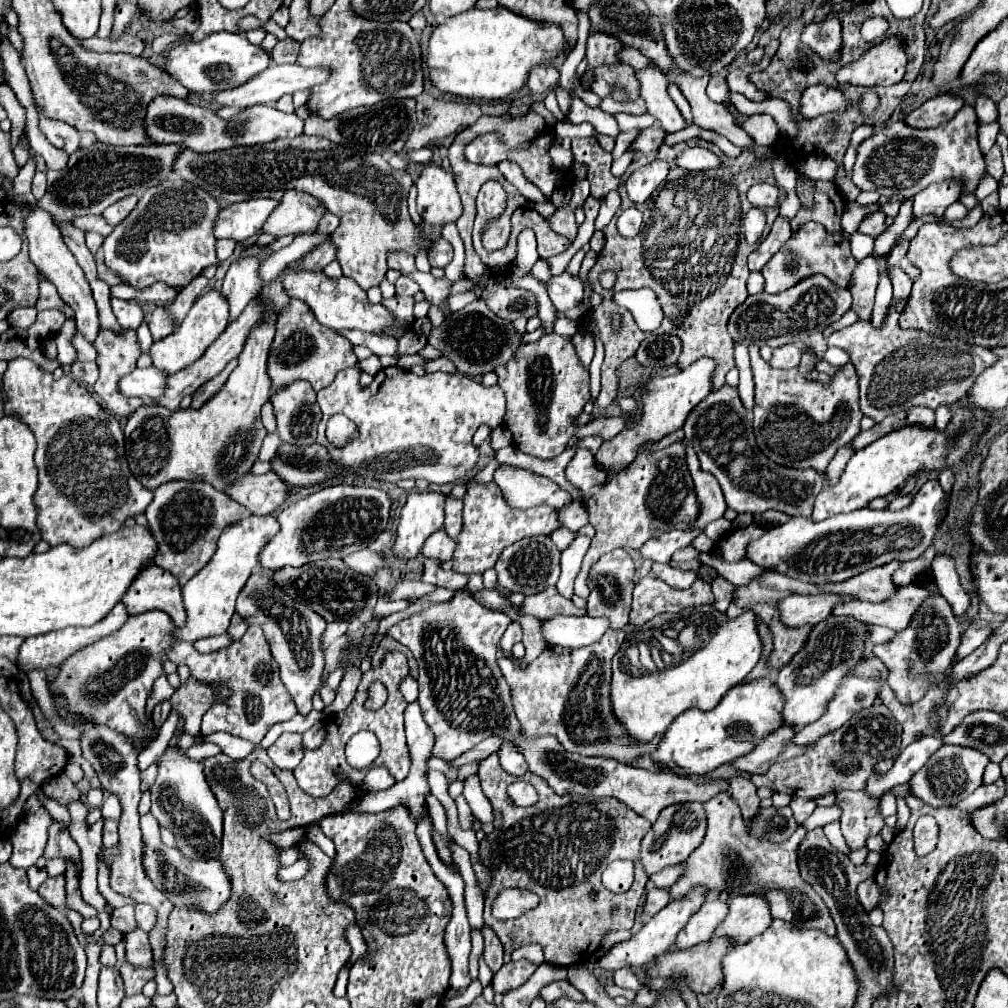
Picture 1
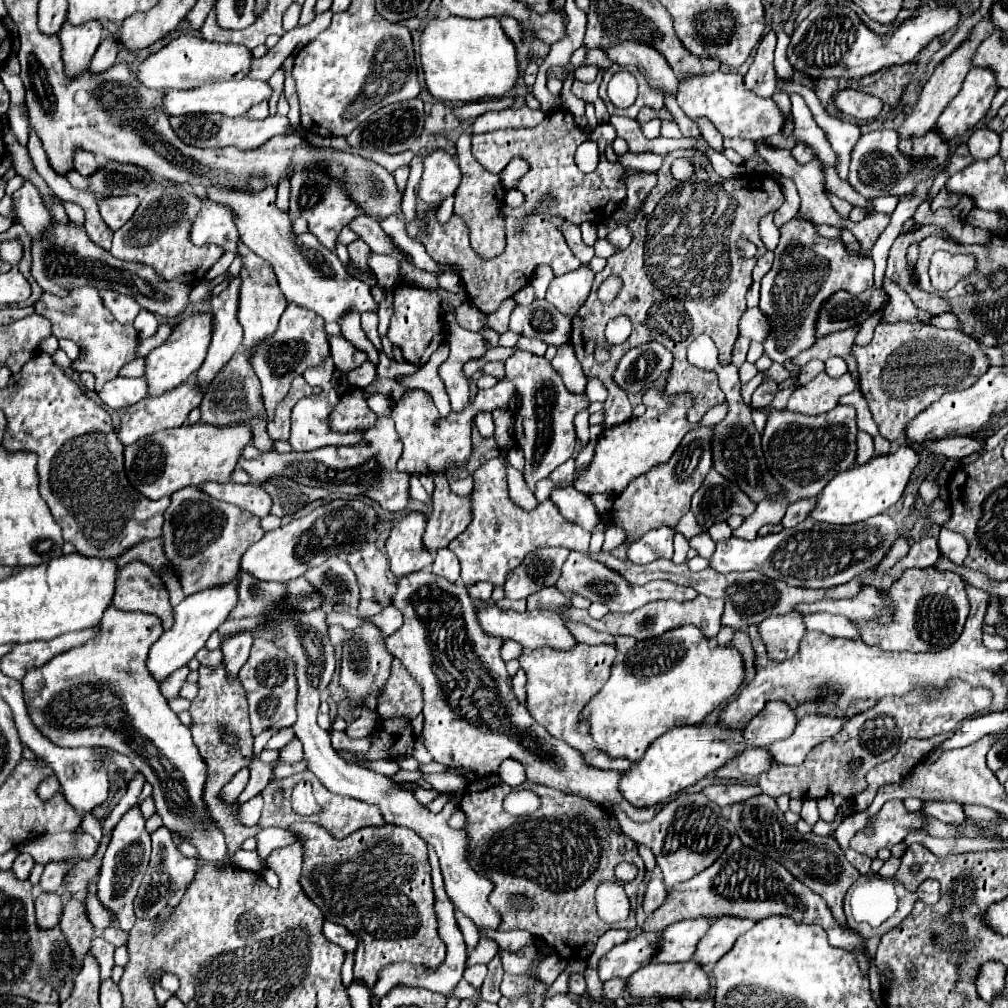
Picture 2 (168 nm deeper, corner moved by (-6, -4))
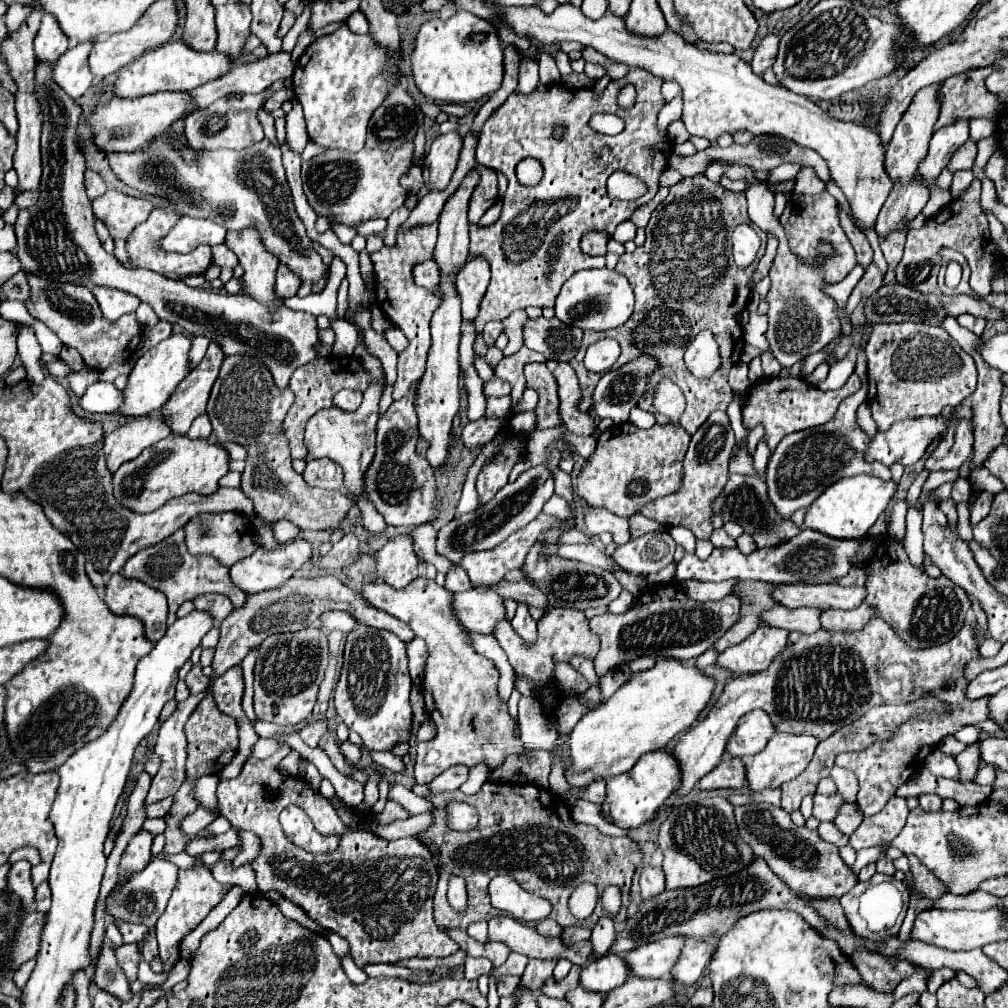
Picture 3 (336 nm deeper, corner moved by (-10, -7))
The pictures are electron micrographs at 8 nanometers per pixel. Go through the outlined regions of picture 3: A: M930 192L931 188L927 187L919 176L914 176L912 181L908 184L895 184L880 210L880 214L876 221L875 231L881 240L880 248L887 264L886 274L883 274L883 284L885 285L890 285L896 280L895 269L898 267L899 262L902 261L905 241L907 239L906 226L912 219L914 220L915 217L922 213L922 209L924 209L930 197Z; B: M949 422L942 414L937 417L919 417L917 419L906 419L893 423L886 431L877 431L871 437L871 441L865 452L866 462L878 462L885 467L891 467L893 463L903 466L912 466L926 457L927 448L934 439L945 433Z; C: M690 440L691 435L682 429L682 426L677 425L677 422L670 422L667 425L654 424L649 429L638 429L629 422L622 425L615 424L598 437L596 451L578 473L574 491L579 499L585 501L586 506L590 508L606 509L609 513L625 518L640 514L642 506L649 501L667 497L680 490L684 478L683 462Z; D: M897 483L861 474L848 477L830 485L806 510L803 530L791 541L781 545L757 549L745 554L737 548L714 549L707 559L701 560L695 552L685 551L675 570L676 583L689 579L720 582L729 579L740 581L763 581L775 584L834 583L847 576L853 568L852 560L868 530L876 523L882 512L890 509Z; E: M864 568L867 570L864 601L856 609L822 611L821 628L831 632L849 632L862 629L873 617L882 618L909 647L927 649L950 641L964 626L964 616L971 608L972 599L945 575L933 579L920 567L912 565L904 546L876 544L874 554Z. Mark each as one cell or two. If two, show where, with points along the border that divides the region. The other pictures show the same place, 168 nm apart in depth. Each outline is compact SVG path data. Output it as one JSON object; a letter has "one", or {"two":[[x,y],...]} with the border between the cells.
{"A":{"two":[[906,232],[895,230],[881,240]]},"B":"one","C":"one","D":{"two":[[803,528],[818,530],[834,538],[863,538]]},"E":"one"}

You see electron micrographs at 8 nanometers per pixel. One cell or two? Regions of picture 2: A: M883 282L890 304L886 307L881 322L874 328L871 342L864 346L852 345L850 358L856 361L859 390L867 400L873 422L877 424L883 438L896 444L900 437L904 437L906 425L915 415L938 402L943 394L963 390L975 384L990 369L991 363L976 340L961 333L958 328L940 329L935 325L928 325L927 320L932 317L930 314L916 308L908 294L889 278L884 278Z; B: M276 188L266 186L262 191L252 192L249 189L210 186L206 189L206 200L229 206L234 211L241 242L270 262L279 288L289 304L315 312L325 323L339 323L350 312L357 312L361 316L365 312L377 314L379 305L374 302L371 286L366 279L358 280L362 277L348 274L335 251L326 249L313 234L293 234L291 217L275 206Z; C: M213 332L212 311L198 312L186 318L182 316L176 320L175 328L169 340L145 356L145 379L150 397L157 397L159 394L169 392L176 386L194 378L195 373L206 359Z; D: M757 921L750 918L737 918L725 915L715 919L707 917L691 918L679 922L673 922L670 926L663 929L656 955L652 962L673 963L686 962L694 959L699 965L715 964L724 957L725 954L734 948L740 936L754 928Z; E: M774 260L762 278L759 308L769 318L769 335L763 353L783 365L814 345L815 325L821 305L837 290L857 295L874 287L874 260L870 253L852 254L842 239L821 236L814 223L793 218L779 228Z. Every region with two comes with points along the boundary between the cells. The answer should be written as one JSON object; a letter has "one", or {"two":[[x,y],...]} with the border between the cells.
{"A":{"two":[[880,322],[920,320],[926,323]]},"B":"one","C":"one","D":{"two":[[713,919],[697,942],[693,958]]},"E":"one"}

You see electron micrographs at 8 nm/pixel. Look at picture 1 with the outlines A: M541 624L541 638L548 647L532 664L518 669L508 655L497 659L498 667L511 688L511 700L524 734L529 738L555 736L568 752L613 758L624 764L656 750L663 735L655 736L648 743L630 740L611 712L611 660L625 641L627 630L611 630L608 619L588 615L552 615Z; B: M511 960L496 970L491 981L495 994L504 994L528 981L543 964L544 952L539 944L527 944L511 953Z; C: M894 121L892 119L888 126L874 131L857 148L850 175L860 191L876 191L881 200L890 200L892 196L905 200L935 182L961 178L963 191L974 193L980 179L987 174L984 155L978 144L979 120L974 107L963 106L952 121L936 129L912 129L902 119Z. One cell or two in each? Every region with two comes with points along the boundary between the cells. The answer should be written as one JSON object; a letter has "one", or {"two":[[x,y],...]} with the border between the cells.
{"A":{"two":[[609,629],[606,629],[590,645],[577,648],[564,648],[559,645],[548,646]]},"B":{"two":[[511,961],[525,958],[537,966]]},"C":"one"}

